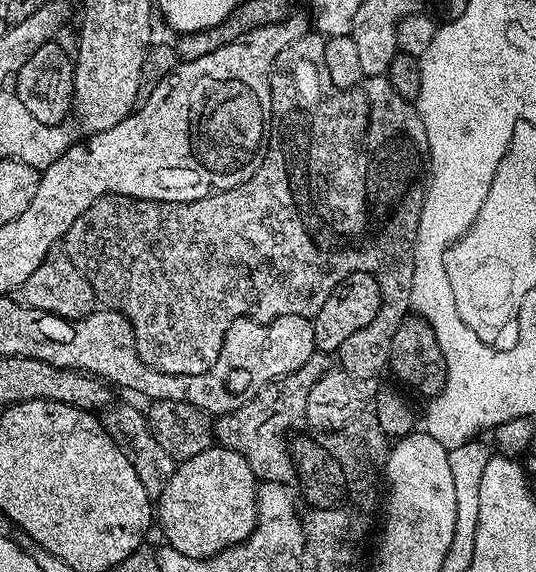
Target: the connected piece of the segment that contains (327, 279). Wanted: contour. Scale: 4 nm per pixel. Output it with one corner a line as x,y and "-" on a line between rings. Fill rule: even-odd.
316,31
295,39
275,59
269,76
271,87
271,125
269,126
269,145
265,148
263,163
241,185
225,189
222,193
210,193
208,197
187,203
167,203
166,201
144,201
134,197
110,195
100,197
71,227
63,238
64,256
71,259
75,268
83,273
91,283
98,302
106,309
114,309
131,323
135,331
135,345
139,359
152,369
158,369
171,375
199,375
219,359
219,351
223,347
225,332
233,321
240,317
251,317
255,321
273,321
283,315
303,315
313,318
327,303
331,291
339,282
345,280
345,271
349,265
357,263
373,263
385,265
385,271
403,271
407,281
413,281
413,252
419,227
420,207
425,198
427,170
429,168
429,148
427,147
427,131
423,131
423,119
416,111
414,102
403,99
391,87
388,76
365,77
360,85
351,89
340,89
331,83
331,75
327,75
327,63
323,59
326,38
-
405,205
413,205
408,213
-
353,253
367,253
385,257
383,261
355,261

